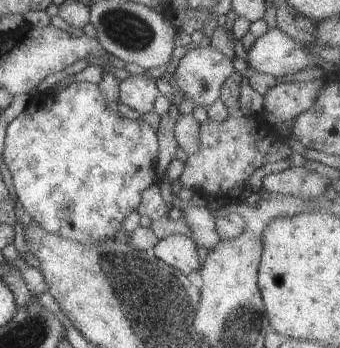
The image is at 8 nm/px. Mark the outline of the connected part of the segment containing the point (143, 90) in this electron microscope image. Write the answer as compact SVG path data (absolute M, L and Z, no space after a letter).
M142 74L121 75L119 89L121 102L141 115L153 111L154 101L161 95L156 88L156 81Z

